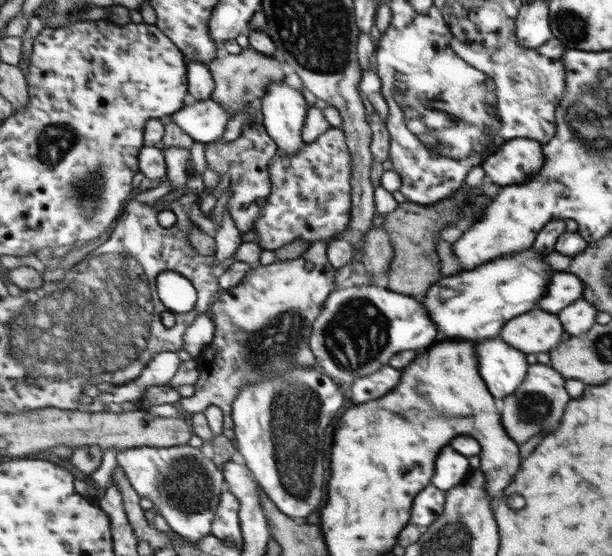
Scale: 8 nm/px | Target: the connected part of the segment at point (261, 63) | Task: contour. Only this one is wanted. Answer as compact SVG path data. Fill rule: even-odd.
M252 47L242 49L239 54L227 53L225 56L216 57L216 60L209 61L208 66L216 83L215 92L212 94L213 102L219 102L233 115L243 111L251 102L258 102L265 97L273 82L284 82L285 72L280 62Z

